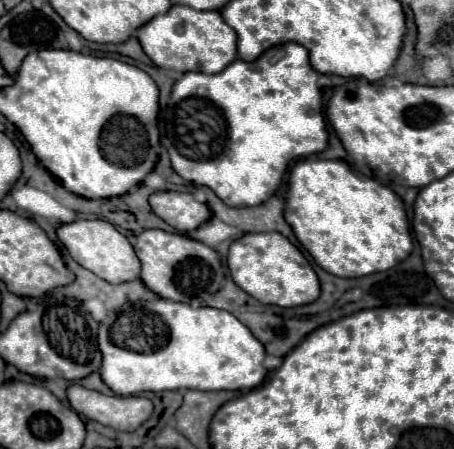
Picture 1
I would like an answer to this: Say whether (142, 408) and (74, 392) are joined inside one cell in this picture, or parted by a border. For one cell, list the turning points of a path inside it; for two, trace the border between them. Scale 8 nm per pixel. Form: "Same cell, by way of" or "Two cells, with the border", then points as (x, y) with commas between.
Same cell, by way of (107, 409)

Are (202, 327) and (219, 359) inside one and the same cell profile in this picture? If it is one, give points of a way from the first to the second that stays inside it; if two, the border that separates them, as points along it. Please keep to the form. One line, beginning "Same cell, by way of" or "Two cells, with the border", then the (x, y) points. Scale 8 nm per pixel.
Same cell, by way of (207, 356)

